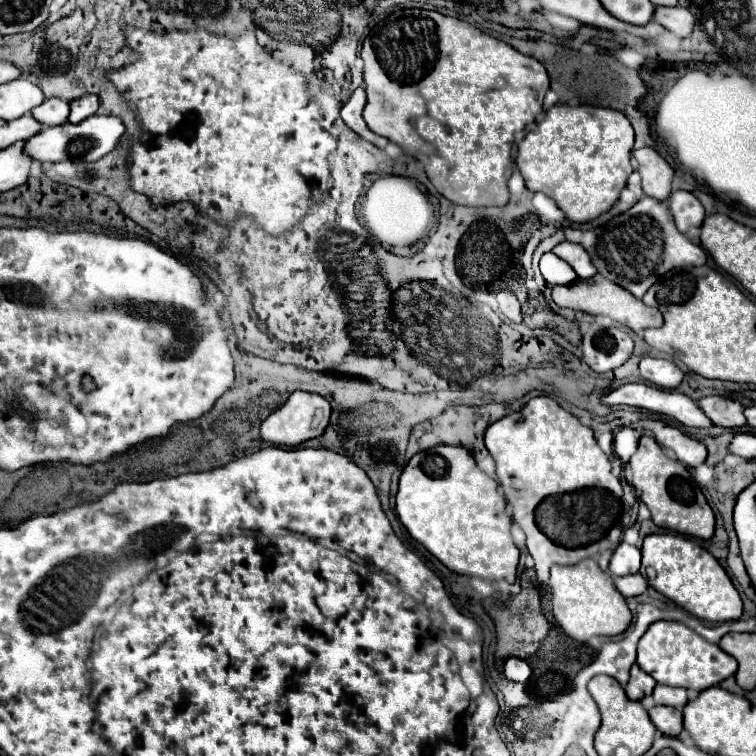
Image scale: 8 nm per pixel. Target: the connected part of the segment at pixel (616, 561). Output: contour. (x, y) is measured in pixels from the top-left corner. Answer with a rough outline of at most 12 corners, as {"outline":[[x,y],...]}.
{"outline":[[620,543],[610,559],[616,576],[638,573],[640,549]]}

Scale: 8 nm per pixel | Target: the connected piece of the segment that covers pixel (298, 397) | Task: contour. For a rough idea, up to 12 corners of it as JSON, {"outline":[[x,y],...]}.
{"outline":[[294,391],[262,421],[264,441],[292,447],[322,435],[330,403]]}

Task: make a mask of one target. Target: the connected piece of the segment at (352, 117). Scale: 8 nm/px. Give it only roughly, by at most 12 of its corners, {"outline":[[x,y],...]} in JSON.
{"outline":[[362,87],[342,107],[342,119],[362,139],[384,149],[384,137],[368,131],[362,109],[366,93]]}

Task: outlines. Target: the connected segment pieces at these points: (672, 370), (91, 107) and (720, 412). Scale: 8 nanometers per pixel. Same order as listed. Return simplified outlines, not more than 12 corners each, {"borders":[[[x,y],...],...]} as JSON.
{"borders":[[[642,357],[644,381],[662,389],[678,387],[684,373],[672,361]],[[96,95],[70,103],[68,123],[80,123],[98,111]],[[702,397],[698,407],[714,425],[744,425],[742,405],[730,397]]]}

